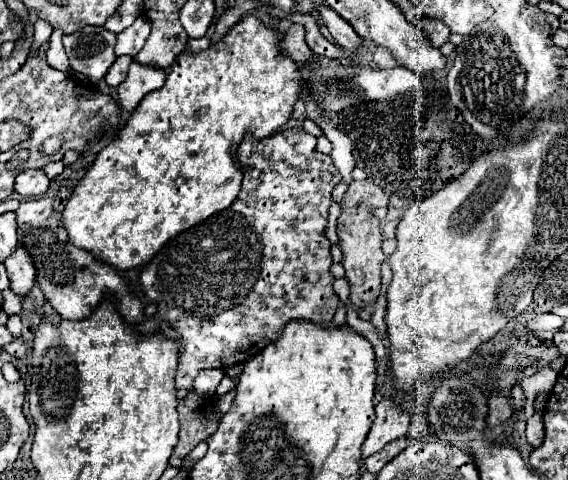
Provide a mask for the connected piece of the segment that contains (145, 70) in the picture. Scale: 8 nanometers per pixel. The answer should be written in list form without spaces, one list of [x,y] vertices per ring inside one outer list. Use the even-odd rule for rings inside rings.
[[[133,60],[127,78],[117,88],[121,106],[127,110],[133,110],[145,94],[149,94],[165,84],[165,76],[167,76],[165,70],[161,70],[157,66],[151,68],[151,64],[139,64],[137,60]]]

